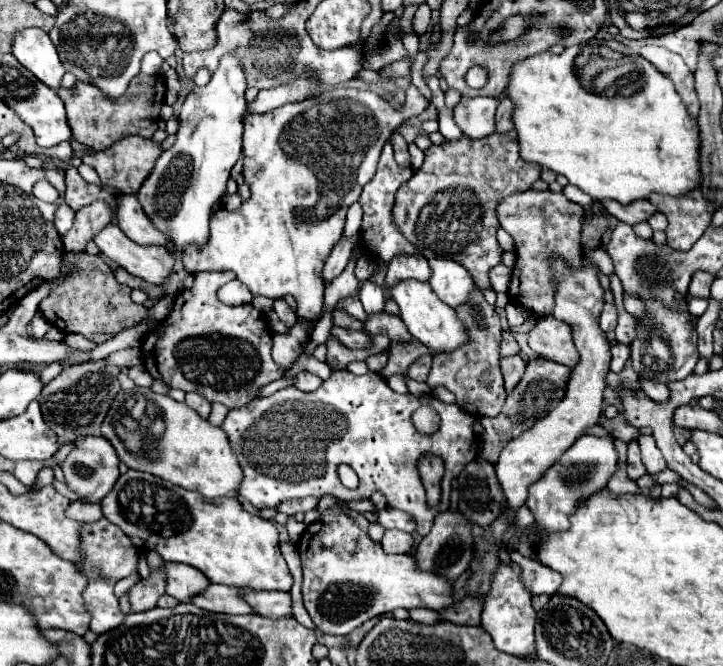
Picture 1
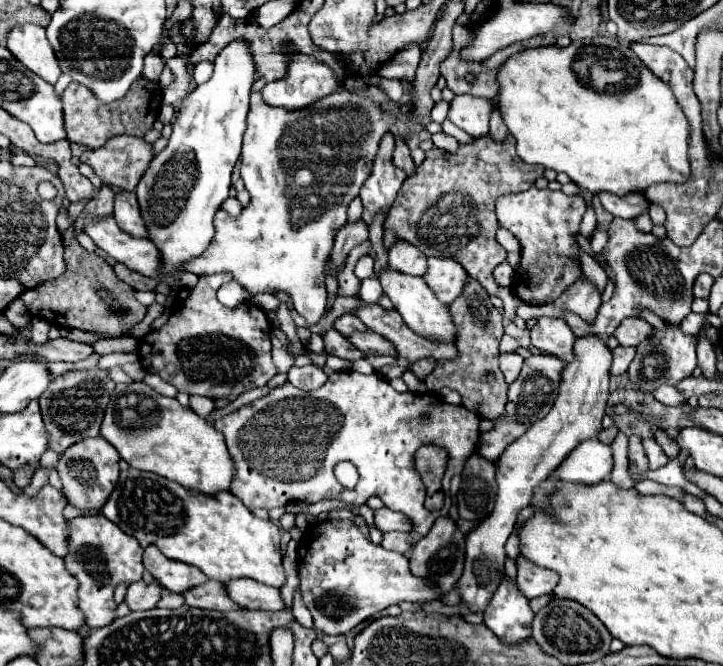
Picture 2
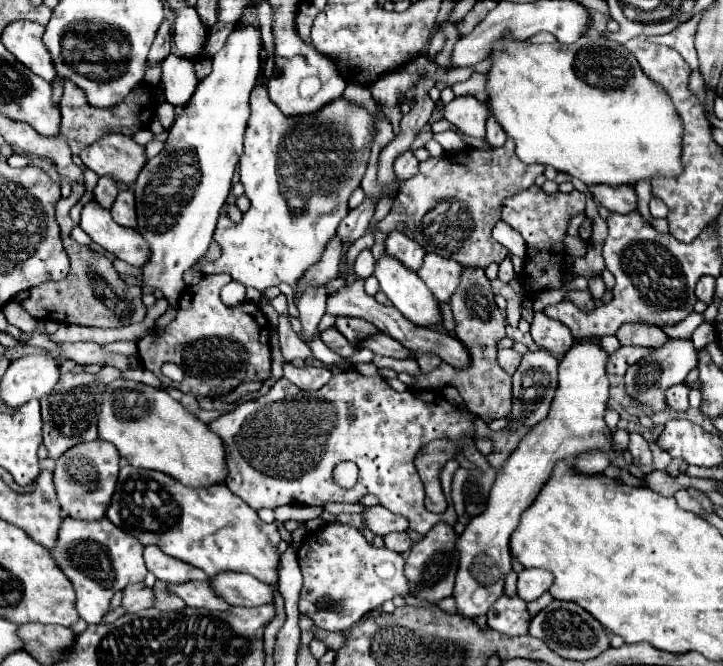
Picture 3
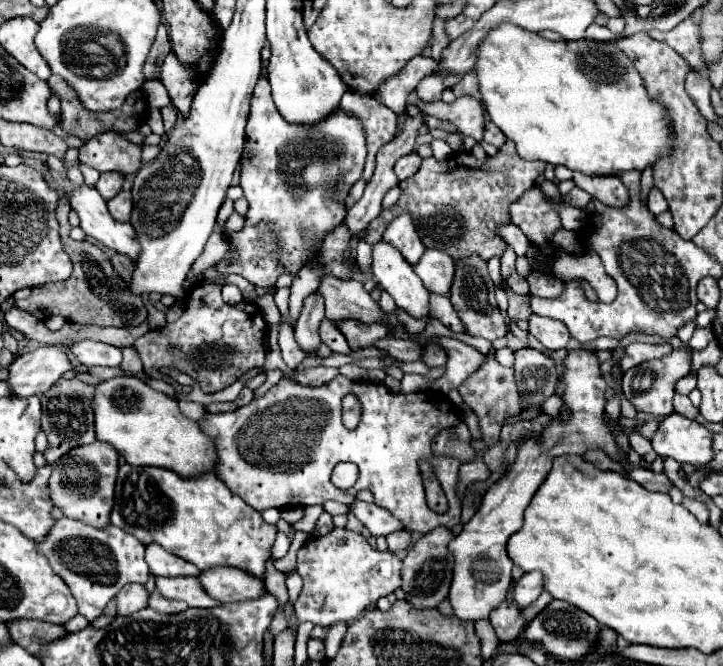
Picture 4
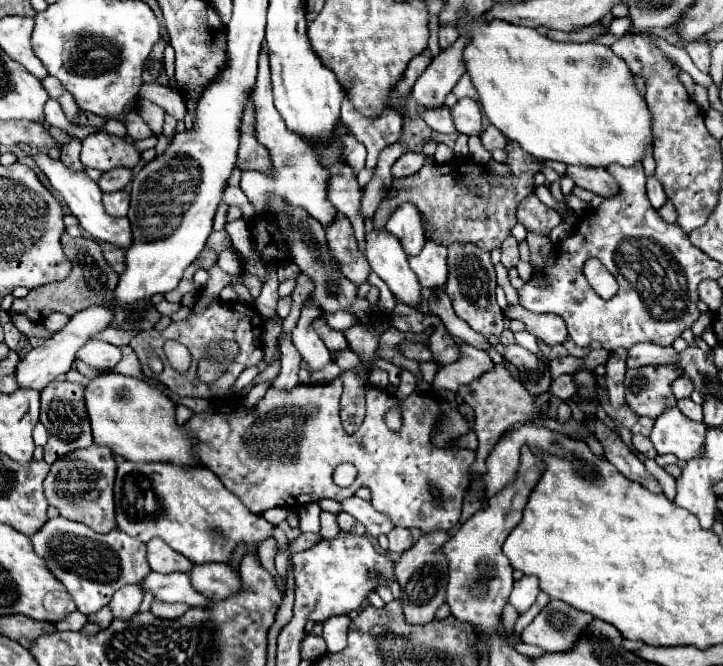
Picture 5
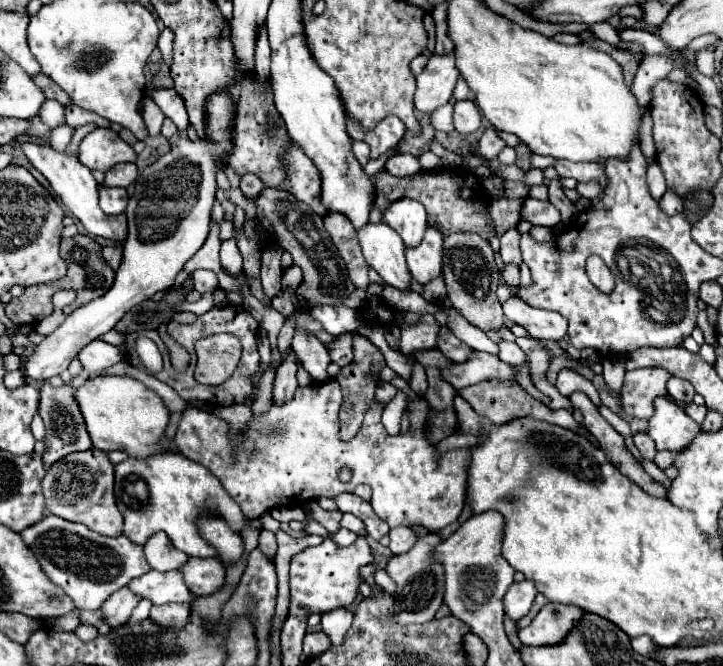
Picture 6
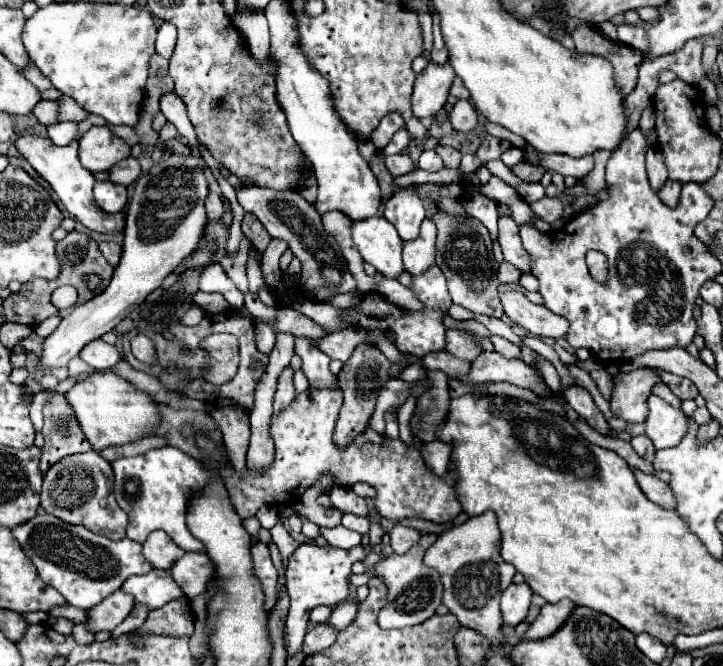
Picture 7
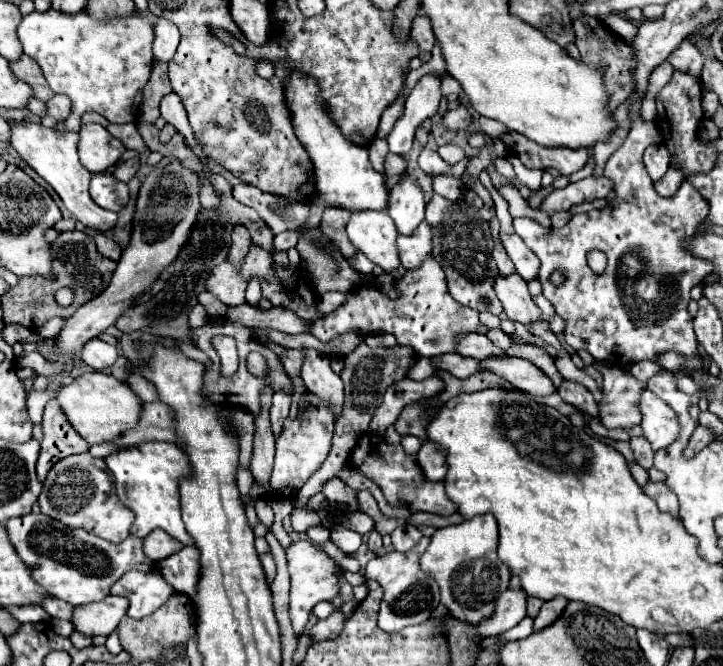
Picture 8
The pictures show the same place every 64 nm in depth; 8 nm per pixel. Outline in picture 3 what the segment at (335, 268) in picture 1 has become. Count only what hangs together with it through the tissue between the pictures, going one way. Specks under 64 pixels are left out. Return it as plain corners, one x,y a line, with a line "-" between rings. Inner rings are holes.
366,198
364,204
358,206
356,210
350,210
350,214
338,226
336,236
340,238
340,242
344,246
350,246
358,238
362,238
368,230
368,224
370,224
372,216
374,216
374,204
370,202
370,198

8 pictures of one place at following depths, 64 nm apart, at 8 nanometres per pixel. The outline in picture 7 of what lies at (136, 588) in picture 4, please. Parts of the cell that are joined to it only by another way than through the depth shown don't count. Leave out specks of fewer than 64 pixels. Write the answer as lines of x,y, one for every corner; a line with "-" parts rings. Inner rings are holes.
116,590
108,598
104,598
98,606
94,606
94,610
88,610
86,628
90,632
100,632
100,630
112,632
132,612
132,608
134,608
134,598
130,598
130,594
122,590

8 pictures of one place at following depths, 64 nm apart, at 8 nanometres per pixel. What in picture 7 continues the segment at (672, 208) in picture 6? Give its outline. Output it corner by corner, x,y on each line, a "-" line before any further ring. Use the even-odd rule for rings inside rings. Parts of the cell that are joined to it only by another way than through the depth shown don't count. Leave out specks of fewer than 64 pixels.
668,180
666,186
658,192
658,198
660,198
668,208
674,208
674,206
678,204
680,190
682,190
682,184
680,184
680,182
672,182
672,180

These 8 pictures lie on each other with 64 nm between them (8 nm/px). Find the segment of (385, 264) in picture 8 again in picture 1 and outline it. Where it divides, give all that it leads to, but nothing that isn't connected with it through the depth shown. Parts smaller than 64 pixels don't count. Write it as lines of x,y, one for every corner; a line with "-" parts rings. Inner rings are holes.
400,282
398,286
394,286
394,290
390,290
390,296
400,306
402,322
406,324
408,332
420,344
424,344
430,352
434,352
434,354
452,352
452,350
456,350
458,346
462,346
462,344
466,344
470,340
470,336
466,332
466,326
462,324
462,320
458,318
454,308
446,306
444,302
438,302
436,294
432,292
432,288
428,284
422,284
422,282

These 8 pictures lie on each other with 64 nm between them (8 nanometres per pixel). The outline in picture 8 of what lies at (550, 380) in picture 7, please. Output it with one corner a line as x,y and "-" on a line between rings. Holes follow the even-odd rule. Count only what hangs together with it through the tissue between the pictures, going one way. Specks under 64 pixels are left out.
512,344
514,350
506,350
506,354
512,354
512,356
520,356
520,358
526,358
530,360
532,364
536,364
550,380
552,384
558,388
562,384
562,376
558,374
556,366
554,366
554,358
540,346
528,346
528,344

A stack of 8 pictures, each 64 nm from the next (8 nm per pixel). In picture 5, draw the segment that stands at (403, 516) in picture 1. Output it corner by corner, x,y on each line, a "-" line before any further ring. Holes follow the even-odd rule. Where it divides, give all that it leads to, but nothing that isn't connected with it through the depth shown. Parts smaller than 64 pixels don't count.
358,496
346,498
346,500
342,502
342,508
344,508
344,512
348,512
350,516
354,516
358,522
362,522
374,538
378,538
380,534
388,534
388,532
394,528
392,520
390,520
388,516
380,514
370,502
360,500

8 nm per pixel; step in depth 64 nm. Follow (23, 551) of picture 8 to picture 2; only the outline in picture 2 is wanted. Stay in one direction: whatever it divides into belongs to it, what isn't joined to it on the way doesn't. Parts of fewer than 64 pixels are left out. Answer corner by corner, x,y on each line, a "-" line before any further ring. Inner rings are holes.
98,516
74,518
70,524
70,554
64,558
66,568
74,574
80,582
78,596
80,608
86,614
86,624
90,628
102,628
116,620
116,602
114,602
114,588
122,580
140,580
144,572
142,564
142,546
128,534
124,534
114,522

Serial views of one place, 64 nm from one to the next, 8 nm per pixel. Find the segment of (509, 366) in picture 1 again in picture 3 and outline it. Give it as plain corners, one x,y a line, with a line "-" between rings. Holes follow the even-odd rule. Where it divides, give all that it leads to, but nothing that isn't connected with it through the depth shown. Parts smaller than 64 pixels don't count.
508,348
508,350
498,350
498,362
500,362
500,366
504,368
504,372
506,374
514,374
516,372
516,368
520,366
520,360
522,360
522,356
518,354
518,352
514,352
512,348

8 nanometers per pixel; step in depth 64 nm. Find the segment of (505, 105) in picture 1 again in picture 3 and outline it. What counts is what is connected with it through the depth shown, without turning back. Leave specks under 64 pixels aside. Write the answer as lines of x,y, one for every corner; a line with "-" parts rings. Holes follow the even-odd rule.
490,116
486,124
486,140
490,146
502,146
506,142
506,132
502,130
502,126
496,122
494,116

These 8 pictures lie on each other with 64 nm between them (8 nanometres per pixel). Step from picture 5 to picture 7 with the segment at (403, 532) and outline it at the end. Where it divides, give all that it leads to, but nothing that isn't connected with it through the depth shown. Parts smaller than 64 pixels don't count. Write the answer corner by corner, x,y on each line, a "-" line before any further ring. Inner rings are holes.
398,524
390,530
390,540
392,540
390,546
396,554
406,554
420,540
420,532
414,528

